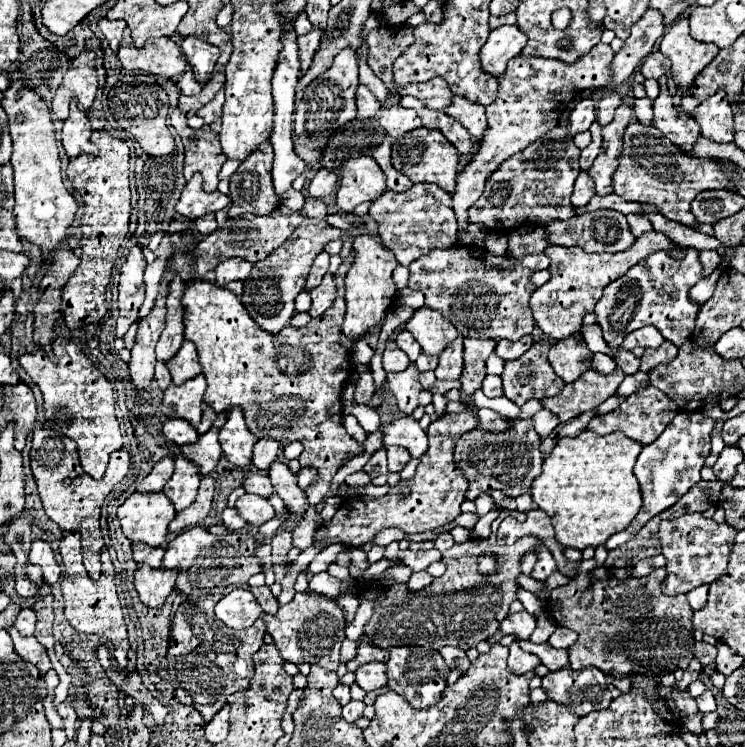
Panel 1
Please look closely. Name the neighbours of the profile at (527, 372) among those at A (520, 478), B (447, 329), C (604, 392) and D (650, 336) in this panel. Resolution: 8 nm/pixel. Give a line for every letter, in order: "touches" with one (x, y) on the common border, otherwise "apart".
A: touches (530, 399)
B: apart
C: touches (554, 395)
D: apart

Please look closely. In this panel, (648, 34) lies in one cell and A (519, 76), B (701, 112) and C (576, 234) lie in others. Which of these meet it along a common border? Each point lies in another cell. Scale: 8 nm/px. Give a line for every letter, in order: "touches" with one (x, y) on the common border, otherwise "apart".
A: touches (611, 70)
B: apart
C: apart

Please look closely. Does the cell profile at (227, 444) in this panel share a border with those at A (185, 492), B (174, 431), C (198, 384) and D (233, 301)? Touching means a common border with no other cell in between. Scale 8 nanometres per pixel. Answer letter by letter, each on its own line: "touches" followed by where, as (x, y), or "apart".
A: apart
B: apart
C: apart
D: touches (244, 419)

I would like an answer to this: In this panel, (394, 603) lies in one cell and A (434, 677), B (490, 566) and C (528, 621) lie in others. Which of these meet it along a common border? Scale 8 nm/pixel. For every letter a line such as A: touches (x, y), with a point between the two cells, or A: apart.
A: touches (415, 646)
B: touches (497, 565)
C: touches (501, 621)

